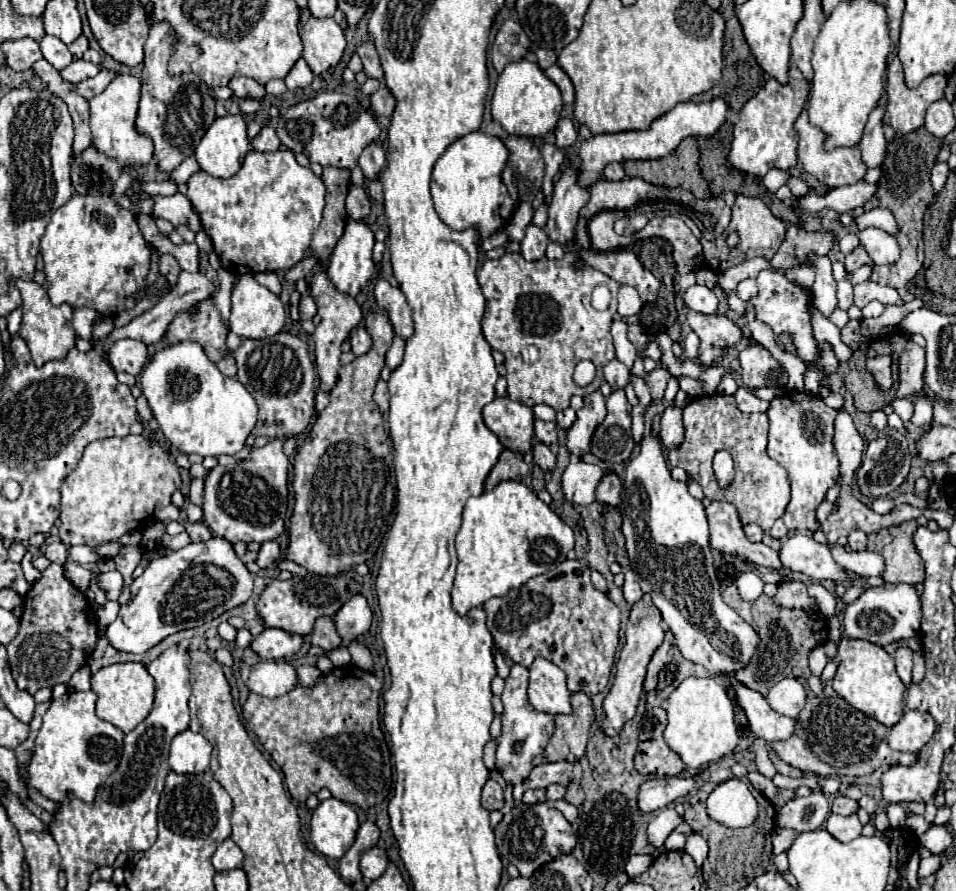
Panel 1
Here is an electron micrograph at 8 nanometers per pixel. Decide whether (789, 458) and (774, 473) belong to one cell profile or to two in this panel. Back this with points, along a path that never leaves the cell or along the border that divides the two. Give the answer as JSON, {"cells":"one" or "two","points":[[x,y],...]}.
{"cells":"two","points":[[769,425],[768,456],[772,460],[776,460],[778,464],[781,464],[787,470],[791,484],[791,500],[786,511]]}

